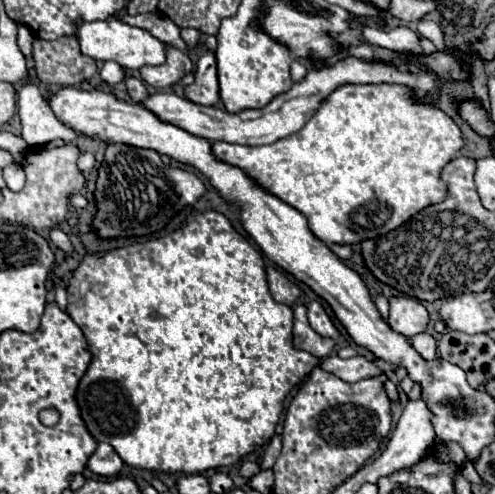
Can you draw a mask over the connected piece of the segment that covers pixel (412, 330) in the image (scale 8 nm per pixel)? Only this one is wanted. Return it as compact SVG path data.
M392 297L390 299L388 325L396 333L412 339L414 335L426 331L426 327L428 327L428 311L418 299Z

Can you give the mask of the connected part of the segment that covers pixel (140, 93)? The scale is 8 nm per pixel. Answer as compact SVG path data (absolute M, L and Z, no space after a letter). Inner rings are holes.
M128 77L126 79L126 89L128 89L128 95L132 97L134 103L142 103L150 95L146 85L140 79L136 79L136 77Z

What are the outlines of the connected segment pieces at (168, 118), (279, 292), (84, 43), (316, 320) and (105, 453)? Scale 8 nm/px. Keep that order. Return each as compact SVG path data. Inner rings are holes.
M346 55L330 65L312 65L306 73L306 77L292 85L290 91L274 97L266 107L262 109L244 109L240 113L228 113L218 107L206 107L196 105L184 97L178 97L174 93L154 93L150 95L142 105L150 109L154 115L158 115L162 121L172 123L196 137L204 137L208 141L226 141L226 143L240 143L240 145L266 145L272 141L278 141L282 137L288 137L296 131L300 131L312 113L340 87L348 83L400 83L416 89L422 95L436 95L440 91L440 77L432 73L430 69L414 71L400 71L390 61L364 61L354 55Z
M268 267L268 285L270 285L270 293L276 301L286 303L286 305L294 305L296 299L300 297L300 289L276 267Z
M110 17L106 21L82 23L78 27L78 41L84 55L96 61L116 61L124 69L140 69L144 65L162 65L164 63L164 43L156 39L150 31L132 27L118 17Z
M310 303L308 305L308 321L312 325L314 331L318 331L322 337L332 337L336 339L340 333L338 329L334 327L330 315L326 313L326 309L322 307L322 303Z
M98 443L96 451L88 459L88 469L100 477L114 477L122 469L124 461L108 443Z

